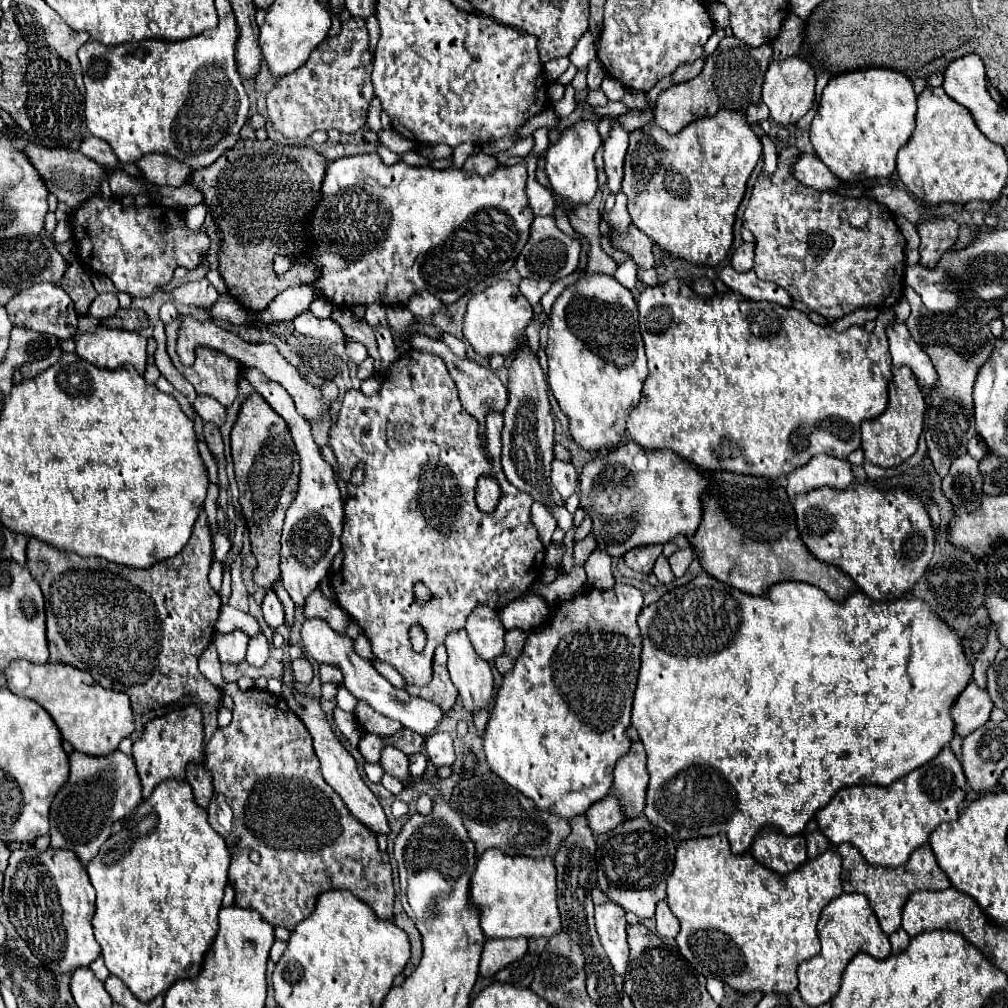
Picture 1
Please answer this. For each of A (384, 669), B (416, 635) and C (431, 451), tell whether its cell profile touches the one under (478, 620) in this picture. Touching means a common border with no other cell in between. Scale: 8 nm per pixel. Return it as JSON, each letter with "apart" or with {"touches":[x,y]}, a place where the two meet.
{"A":"apart","B":"apart","C":{"touches":[476,606]}}

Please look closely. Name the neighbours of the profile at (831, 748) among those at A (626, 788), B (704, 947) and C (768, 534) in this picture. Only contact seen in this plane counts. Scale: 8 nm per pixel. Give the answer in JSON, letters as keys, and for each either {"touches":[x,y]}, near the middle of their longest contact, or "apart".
{"A":{"touches":[647,772]},"B":{"touches":[716,834]},"C":{"touches":[777,583]}}

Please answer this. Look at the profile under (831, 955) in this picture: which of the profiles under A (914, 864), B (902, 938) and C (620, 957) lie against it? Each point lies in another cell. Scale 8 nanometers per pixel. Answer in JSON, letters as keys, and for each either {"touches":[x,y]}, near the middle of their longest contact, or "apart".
{"A":{"touches":[871,908]},"B":{"touches":[890,944]},"C":"apart"}

